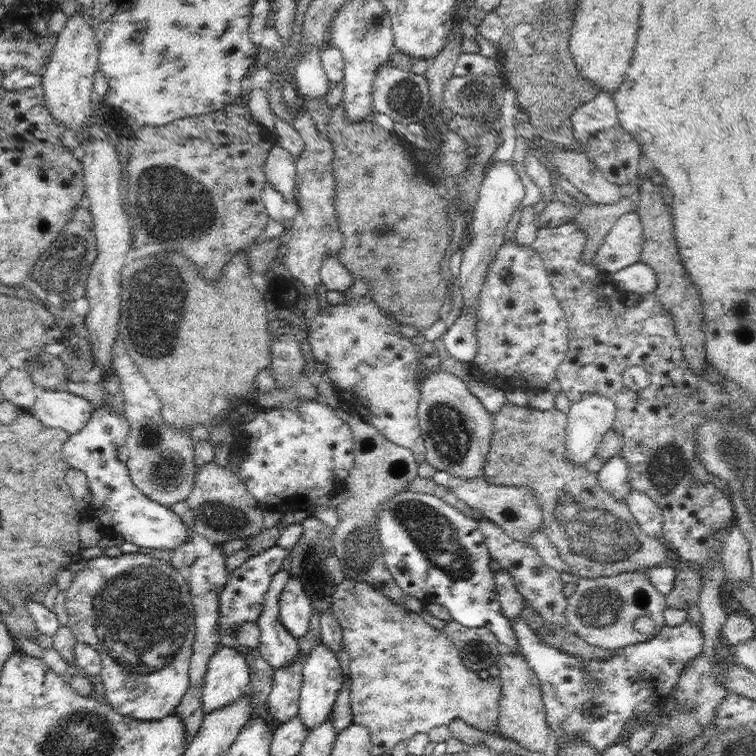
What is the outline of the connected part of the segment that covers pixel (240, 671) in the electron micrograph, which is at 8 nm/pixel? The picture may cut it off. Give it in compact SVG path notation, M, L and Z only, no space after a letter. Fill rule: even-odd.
M219 646L210 658L202 688L204 715L240 699L250 689L250 667L236 648Z

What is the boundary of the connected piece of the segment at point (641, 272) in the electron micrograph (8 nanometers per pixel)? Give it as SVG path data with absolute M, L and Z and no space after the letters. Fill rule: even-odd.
M642 261L635 262L614 273L611 280L620 294L635 292L640 296L656 290L656 272Z

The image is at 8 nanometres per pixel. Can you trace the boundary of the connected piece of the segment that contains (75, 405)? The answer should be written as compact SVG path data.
M40 389L31 414L44 427L63 429L69 435L74 435L86 427L93 410L94 406L82 396L66 390Z

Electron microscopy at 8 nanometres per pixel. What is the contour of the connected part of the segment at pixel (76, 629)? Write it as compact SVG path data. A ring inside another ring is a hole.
M142 552L122 553L116 557L102 555L93 560L87 560L84 568L73 576L70 587L64 593L65 609L68 613L68 626L72 629L74 636L76 636L77 642L88 644L100 655L103 666L99 675L102 678L104 688L106 688L101 698L120 714L138 720L160 720L174 712L178 704L180 704L184 693L188 690L190 658L192 658L196 634L196 627L194 626L196 611L194 611L194 605L192 605L192 599L190 599L190 585L180 575L180 571L174 569L171 562L160 560L160 558L155 558Z

